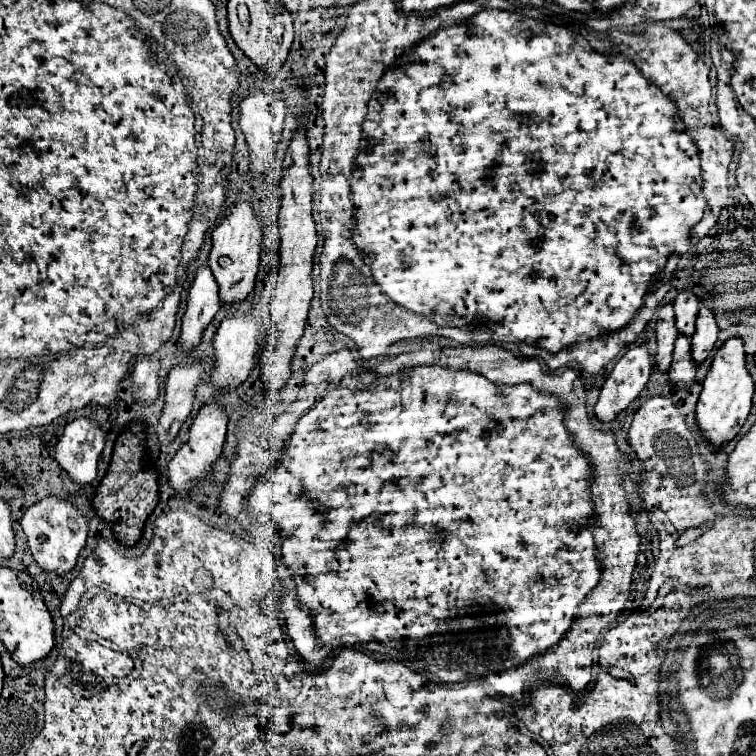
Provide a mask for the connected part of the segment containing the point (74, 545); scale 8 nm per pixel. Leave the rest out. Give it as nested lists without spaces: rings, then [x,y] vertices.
[[[49,495],[39,503],[31,505],[21,519],[21,527],[23,527],[23,533],[27,535],[27,545],[35,561],[39,563],[39,567],[59,575],[75,567],[79,551],[85,547],[87,533],[89,533],[89,521],[85,513],[79,507],[75,507],[71,501],[55,495]]]

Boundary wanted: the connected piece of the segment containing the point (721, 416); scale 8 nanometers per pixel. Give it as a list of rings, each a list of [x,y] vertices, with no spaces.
[[[741,337],[727,339],[715,353],[711,369],[703,381],[703,391],[699,395],[697,403],[697,423],[699,429],[705,431],[705,439],[713,445],[723,445],[731,441],[747,421],[747,415],[751,411],[751,399],[755,393],[753,377],[747,369],[745,349]]]

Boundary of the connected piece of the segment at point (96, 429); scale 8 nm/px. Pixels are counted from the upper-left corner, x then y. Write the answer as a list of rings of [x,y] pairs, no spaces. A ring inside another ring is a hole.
[[[79,417],[65,427],[55,447],[55,459],[73,481],[91,483],[97,475],[97,461],[103,447],[105,433],[101,427],[89,417]]]

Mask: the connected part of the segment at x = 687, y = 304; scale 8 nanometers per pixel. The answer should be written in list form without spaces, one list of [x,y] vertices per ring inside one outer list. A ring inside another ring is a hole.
[[[681,289],[679,295],[673,301],[675,307],[675,321],[677,321],[677,329],[685,335],[693,335],[695,329],[695,319],[697,319],[697,297],[693,295],[691,289]]]

